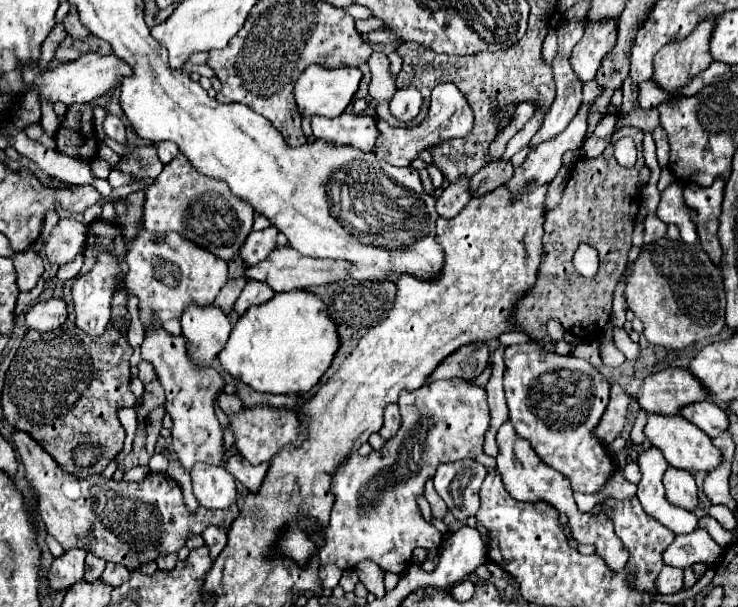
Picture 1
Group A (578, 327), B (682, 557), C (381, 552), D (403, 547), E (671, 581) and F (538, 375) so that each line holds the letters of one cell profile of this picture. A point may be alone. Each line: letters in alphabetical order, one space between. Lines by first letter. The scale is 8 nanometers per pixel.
A
B
C D
E
F

